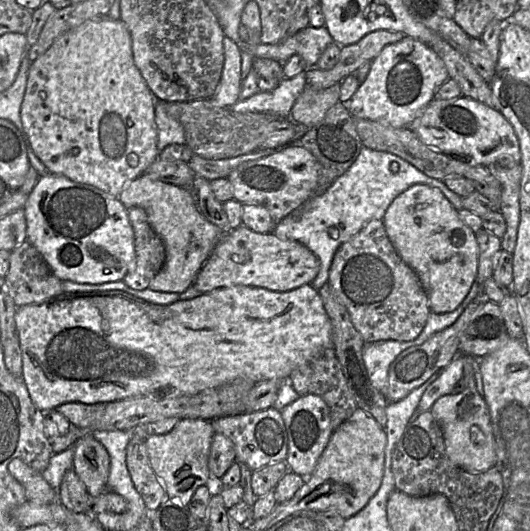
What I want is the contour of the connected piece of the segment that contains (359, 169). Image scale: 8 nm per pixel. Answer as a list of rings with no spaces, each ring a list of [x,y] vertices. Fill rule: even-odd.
[[[363,146],[353,165],[343,175],[337,178],[324,194],[315,198],[310,198],[300,208],[291,212],[287,217],[277,222],[274,231],[271,233],[274,233],[281,240],[293,240],[300,242],[318,257],[320,261],[320,270],[311,285],[315,289],[319,290],[324,284],[329,282],[329,270],[331,263],[334,254],[340,245],[349,241],[353,236],[359,233],[369,221],[383,220],[383,217],[393,200],[415,184],[425,184],[438,188],[457,211],[463,209],[462,198],[455,192],[451,191],[446,186],[444,181],[425,175],[412,164],[394,154],[383,151],[375,151]],[[392,163],[398,164],[399,170],[397,173],[393,173],[391,171],[390,166]],[[333,226],[337,227],[339,230],[339,235],[336,239],[333,239],[329,235],[329,228]]]

